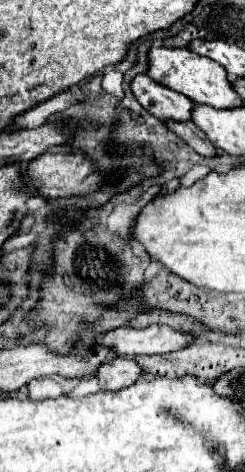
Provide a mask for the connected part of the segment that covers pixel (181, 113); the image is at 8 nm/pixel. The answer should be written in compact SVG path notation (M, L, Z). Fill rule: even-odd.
M137 74L131 80L131 90L139 104L159 120L189 120L191 100L179 92L165 88L163 84L151 80L147 74Z

